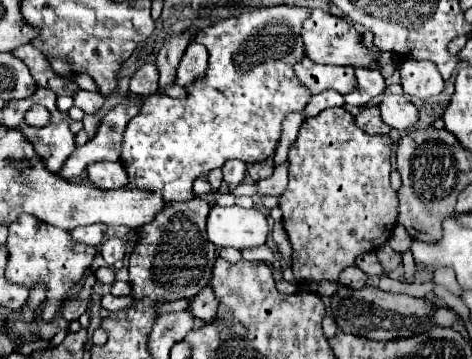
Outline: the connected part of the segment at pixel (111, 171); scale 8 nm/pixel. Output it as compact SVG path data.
M93 163L87 167L89 181L99 189L119 189L127 185L127 173L123 165L117 163Z

